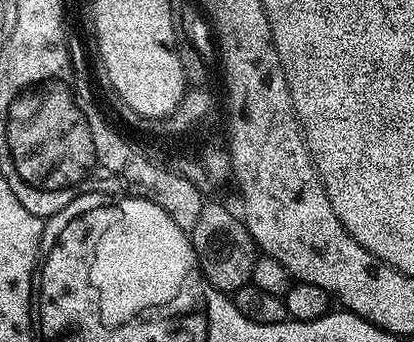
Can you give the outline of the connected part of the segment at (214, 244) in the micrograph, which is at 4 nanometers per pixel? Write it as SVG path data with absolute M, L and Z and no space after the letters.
M214 200L205 201L202 213L198 215L198 224L194 224L190 231L190 241L204 279L216 290L235 292L251 283L258 247L248 227L237 215L235 218L226 207L211 201Z

